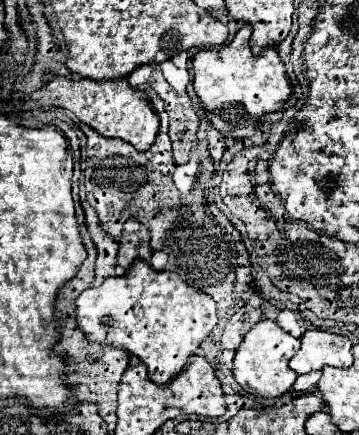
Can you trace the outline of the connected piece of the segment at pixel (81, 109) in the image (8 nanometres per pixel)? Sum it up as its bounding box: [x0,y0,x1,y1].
[24,77,160,151]

